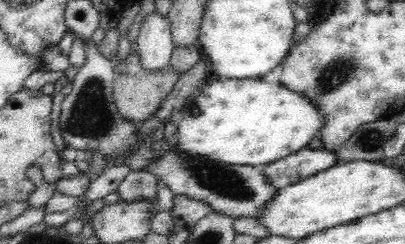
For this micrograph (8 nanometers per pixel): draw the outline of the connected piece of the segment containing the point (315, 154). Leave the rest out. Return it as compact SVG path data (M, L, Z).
M313 144L260 168L261 175L277 190L297 184L301 179L317 174L321 170L327 170L337 162L337 154L329 153Z

